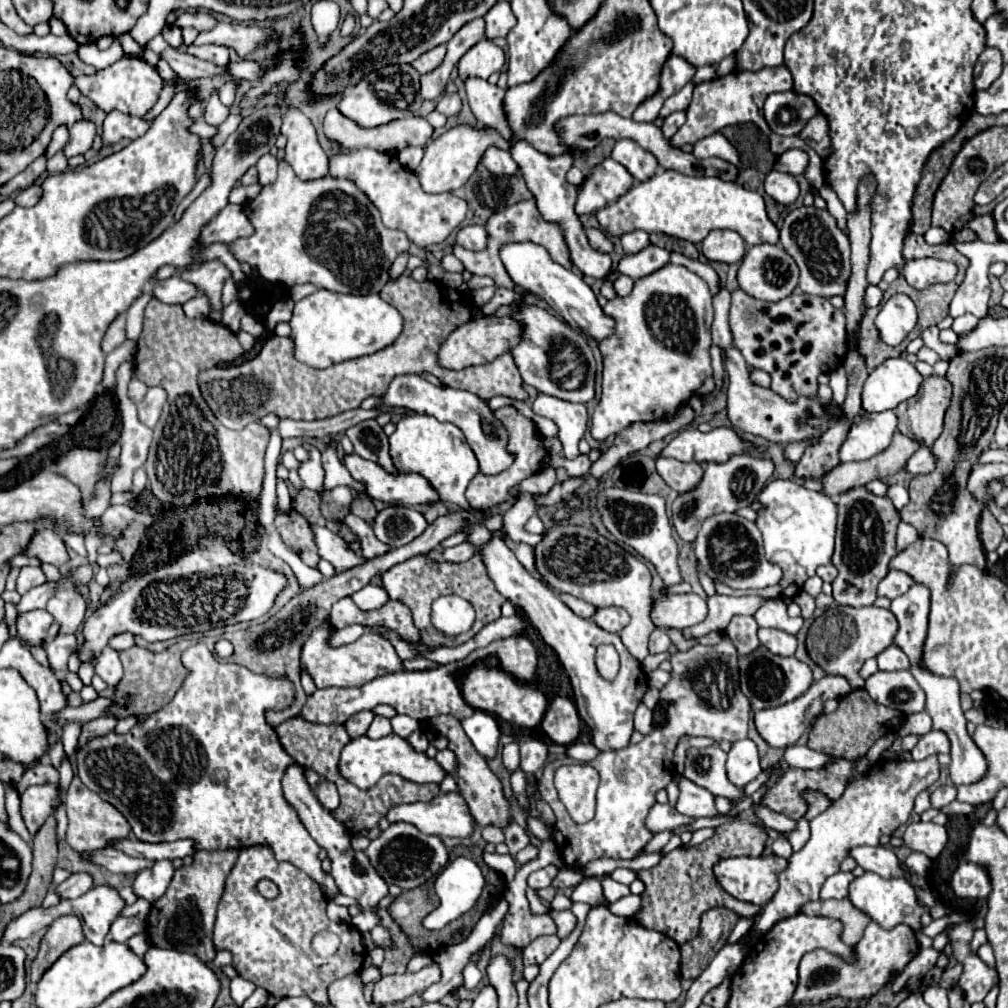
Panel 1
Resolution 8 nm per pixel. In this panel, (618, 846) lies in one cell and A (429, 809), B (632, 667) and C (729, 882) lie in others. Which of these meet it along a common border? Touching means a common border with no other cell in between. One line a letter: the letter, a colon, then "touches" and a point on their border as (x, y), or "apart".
A: apart
B: touches (615, 749)
C: apart

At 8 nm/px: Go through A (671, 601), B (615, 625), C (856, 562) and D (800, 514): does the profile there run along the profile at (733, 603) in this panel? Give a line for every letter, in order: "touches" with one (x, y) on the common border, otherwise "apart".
A: touches (703, 620)
B: apart
C: apart
D: touches (758, 595)

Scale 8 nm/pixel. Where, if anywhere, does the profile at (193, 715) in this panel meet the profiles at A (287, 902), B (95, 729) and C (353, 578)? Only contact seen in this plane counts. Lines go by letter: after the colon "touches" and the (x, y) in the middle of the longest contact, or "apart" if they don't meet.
A: touches (289, 863)
B: touches (93, 738)
C: touches (269, 674)

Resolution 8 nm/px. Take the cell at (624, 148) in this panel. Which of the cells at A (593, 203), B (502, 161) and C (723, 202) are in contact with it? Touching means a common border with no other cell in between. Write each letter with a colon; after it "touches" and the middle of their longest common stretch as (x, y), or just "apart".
A: touches (624, 166)
B: apart
C: touches (649, 178)

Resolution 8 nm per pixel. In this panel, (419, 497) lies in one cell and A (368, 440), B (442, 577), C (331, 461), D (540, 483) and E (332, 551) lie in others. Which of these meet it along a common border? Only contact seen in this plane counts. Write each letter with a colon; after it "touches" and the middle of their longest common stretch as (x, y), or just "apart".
A: touches (375, 463)
B: apart
C: touches (354, 477)
D: apart
E: apart

